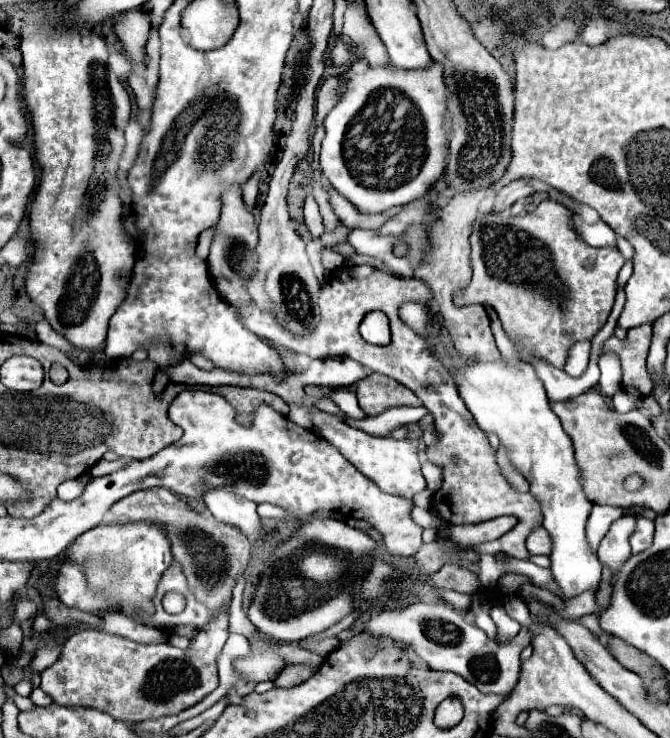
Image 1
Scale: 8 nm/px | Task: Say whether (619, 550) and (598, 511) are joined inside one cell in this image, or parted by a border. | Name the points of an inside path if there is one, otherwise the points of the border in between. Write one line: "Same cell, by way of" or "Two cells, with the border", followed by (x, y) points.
Two cells, with the border (597, 553), (599, 544), (603, 540), (604, 535), (609, 531), (611, 524), (621, 516), (624, 516), (628, 511)

